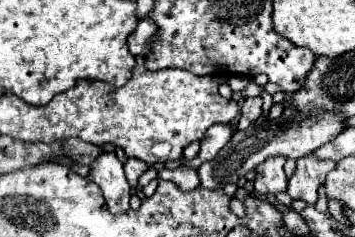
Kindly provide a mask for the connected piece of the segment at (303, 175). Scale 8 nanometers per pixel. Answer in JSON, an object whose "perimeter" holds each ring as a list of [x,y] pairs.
{"perimeter":[[[314,153],[300,157],[296,161],[296,173],[288,181],[288,195],[296,199],[304,199],[306,203],[316,203],[316,191],[326,181],[330,169],[334,169],[334,161],[318,161]]]}

